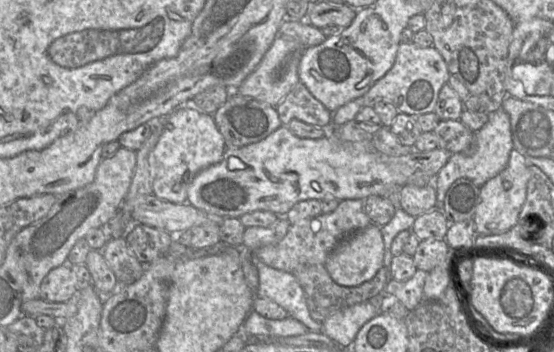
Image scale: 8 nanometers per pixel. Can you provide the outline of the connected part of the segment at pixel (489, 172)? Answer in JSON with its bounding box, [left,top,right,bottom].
[434,108,513,212]

